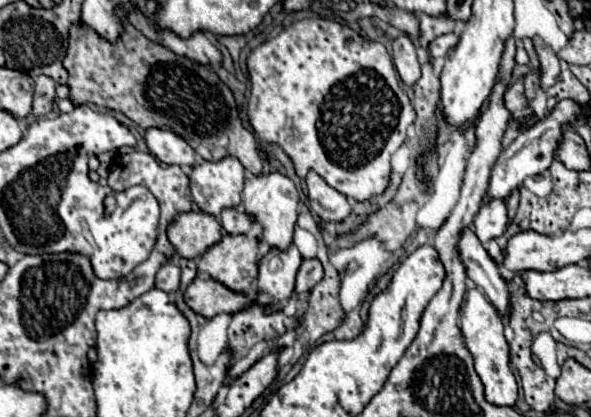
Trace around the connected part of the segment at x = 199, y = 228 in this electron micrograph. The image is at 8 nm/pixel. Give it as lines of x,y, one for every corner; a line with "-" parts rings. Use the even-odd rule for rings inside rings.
182,213
168,225
168,241
184,259
204,255
222,239
222,229
216,217
208,213

